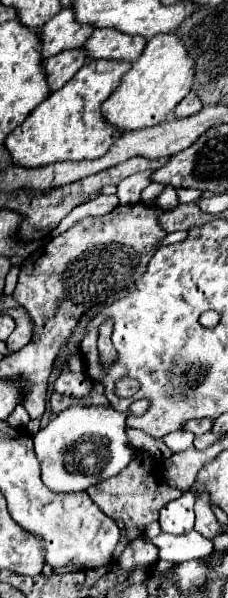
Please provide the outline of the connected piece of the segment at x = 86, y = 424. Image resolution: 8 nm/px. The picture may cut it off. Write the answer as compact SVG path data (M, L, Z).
M68 407L34 435L34 445L42 481L56 493L86 491L90 485L118 475L136 457L136 449L126 437L126 413L114 407Z

